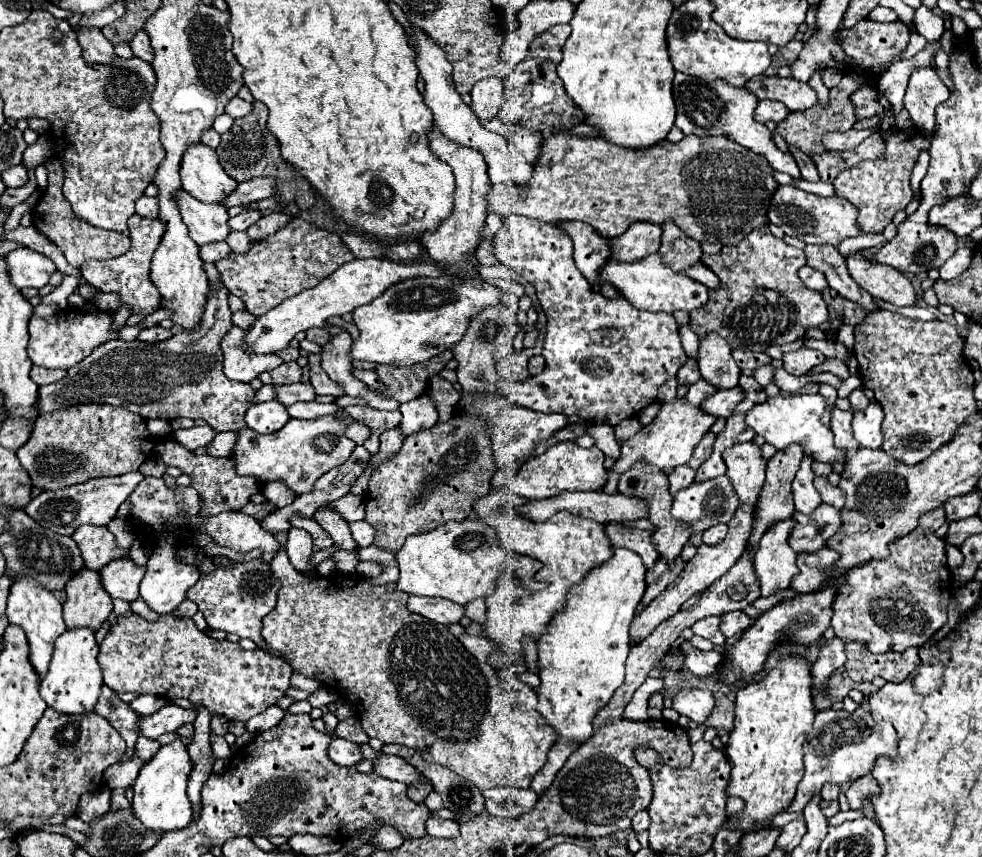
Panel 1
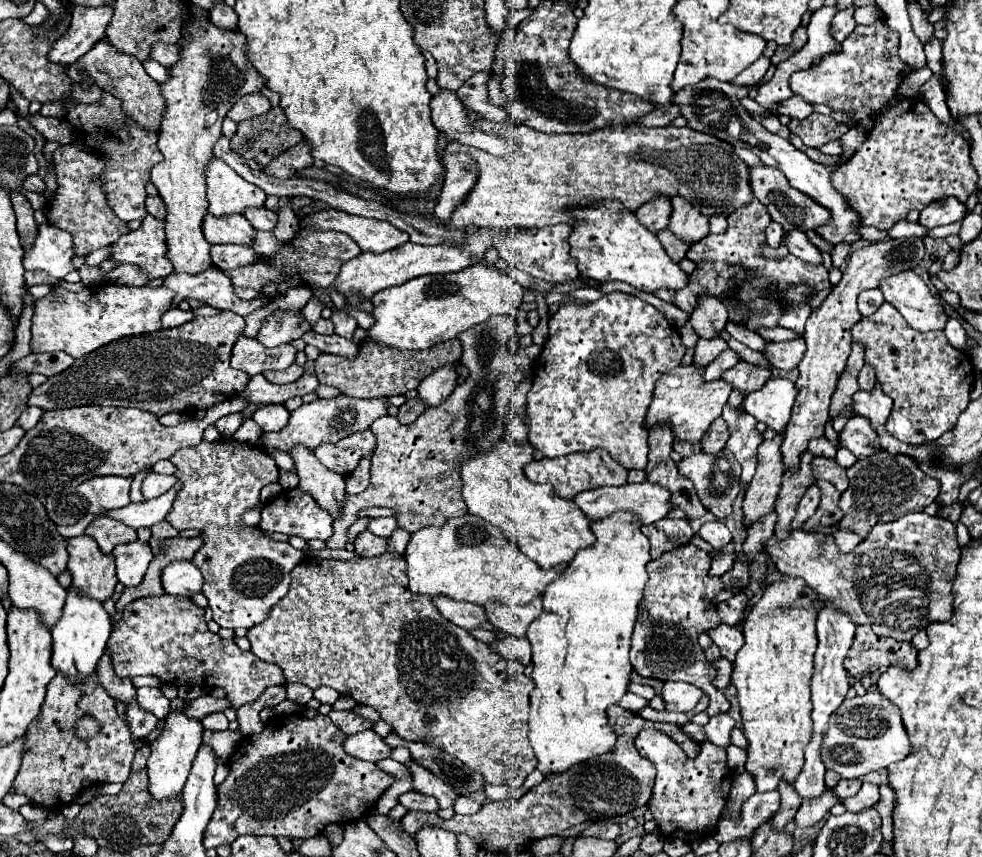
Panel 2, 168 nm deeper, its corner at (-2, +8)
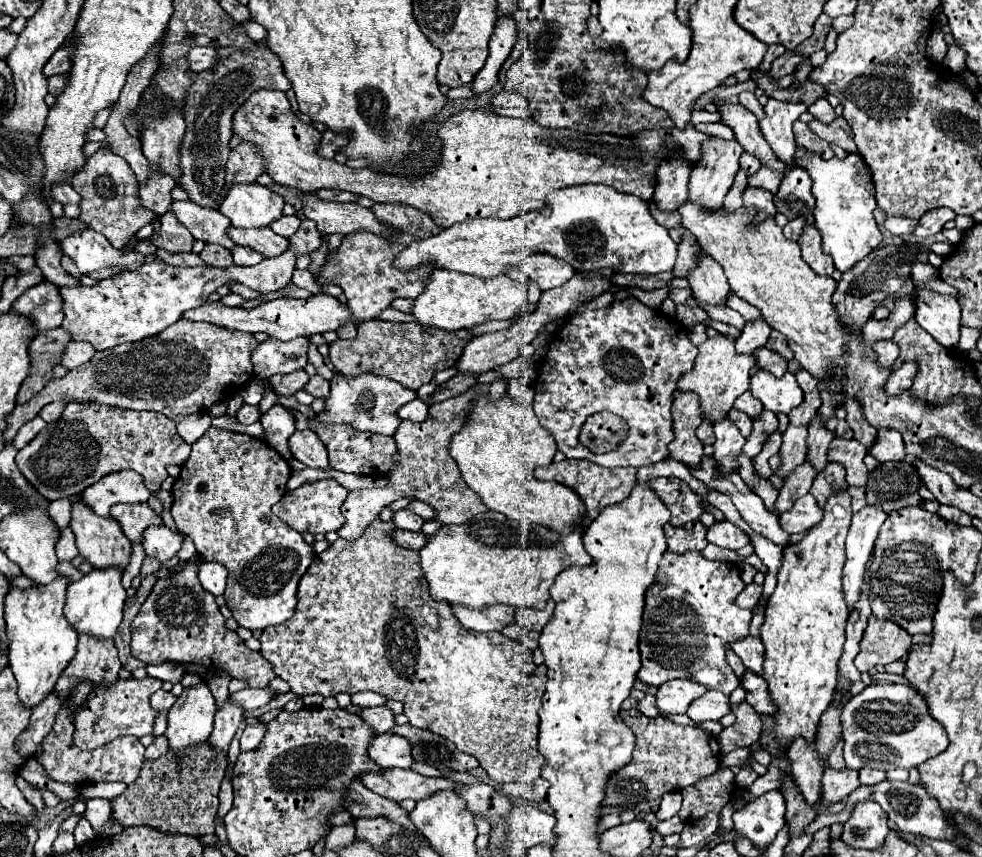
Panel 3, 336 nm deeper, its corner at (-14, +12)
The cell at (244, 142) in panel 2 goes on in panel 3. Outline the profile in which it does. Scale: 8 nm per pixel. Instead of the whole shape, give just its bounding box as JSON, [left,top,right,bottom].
[219,142,265,202]

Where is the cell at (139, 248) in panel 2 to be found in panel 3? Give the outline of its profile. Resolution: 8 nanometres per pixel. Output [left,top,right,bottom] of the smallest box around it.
[151,212,193,252]

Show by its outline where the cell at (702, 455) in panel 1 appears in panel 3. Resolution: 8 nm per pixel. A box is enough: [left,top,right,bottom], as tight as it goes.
[727,408,751,438]

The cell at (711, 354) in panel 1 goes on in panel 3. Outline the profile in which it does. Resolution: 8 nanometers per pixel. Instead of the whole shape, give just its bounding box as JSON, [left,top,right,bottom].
[687,252,731,304]

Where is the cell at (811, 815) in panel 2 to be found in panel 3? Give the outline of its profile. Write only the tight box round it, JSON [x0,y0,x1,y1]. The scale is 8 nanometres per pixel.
[823,768,859,802]

